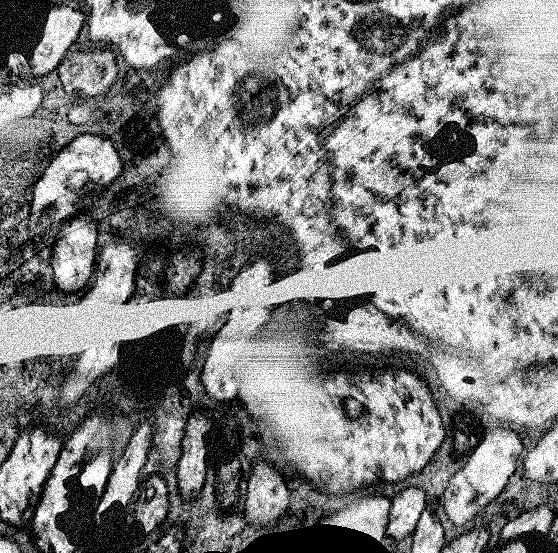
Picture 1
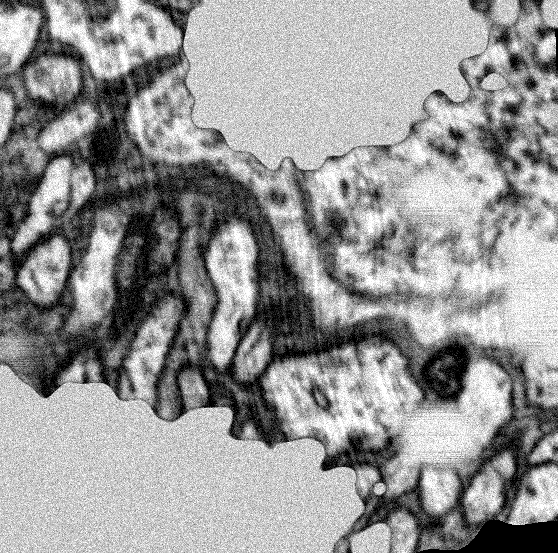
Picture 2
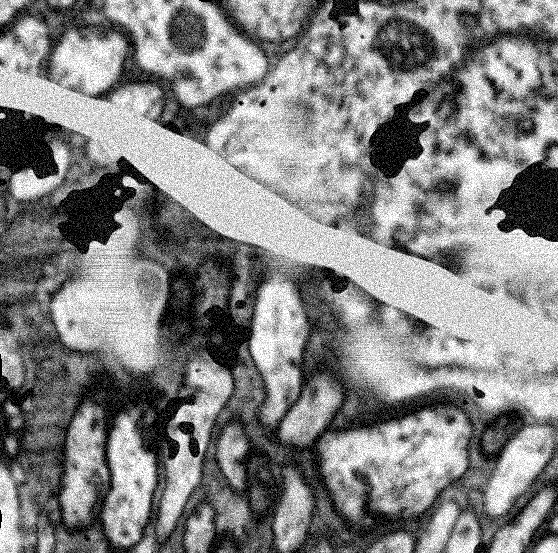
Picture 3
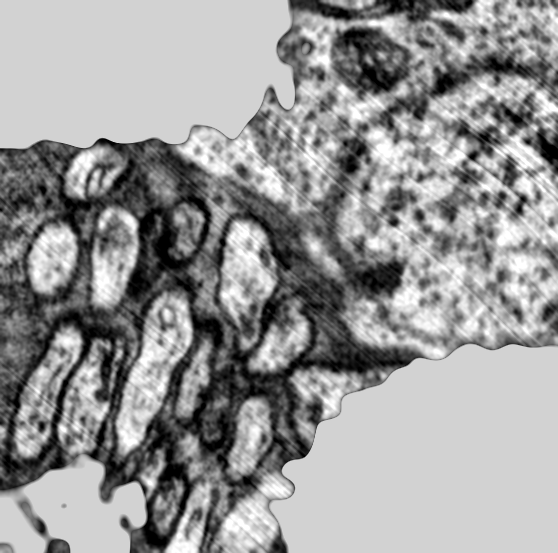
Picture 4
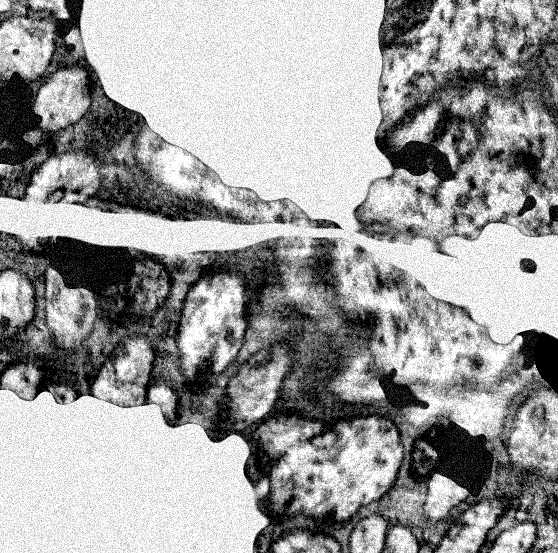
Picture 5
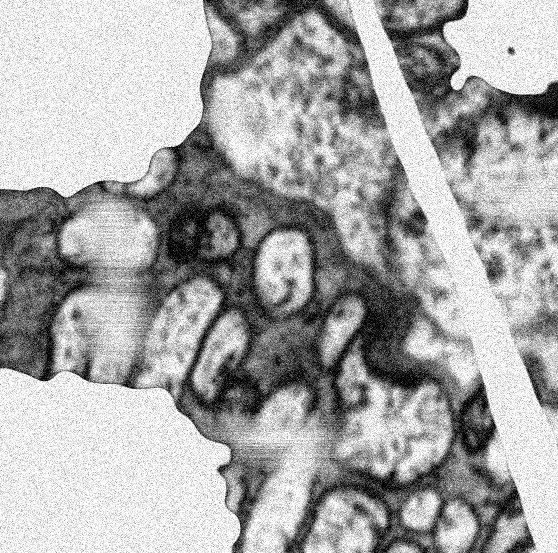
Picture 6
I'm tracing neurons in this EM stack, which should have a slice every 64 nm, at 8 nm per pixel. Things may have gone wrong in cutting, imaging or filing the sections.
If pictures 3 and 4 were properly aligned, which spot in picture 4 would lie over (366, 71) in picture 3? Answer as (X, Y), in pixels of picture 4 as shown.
(323, 85)

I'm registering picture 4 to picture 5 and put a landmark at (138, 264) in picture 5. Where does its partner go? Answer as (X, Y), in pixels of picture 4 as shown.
(181, 197)

